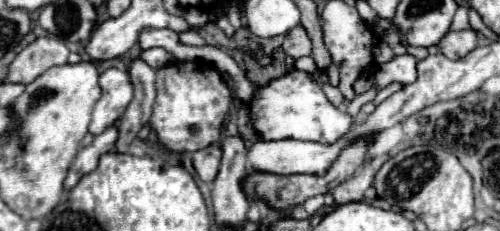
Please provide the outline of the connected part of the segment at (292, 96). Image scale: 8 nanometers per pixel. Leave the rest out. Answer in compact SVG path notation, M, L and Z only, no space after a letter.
M292 71L286 77L272 81L268 87L262 87L250 101L252 125L264 141L280 139L300 139L332 145L344 137L352 127L352 115L334 107L318 83L310 79L310 73Z

